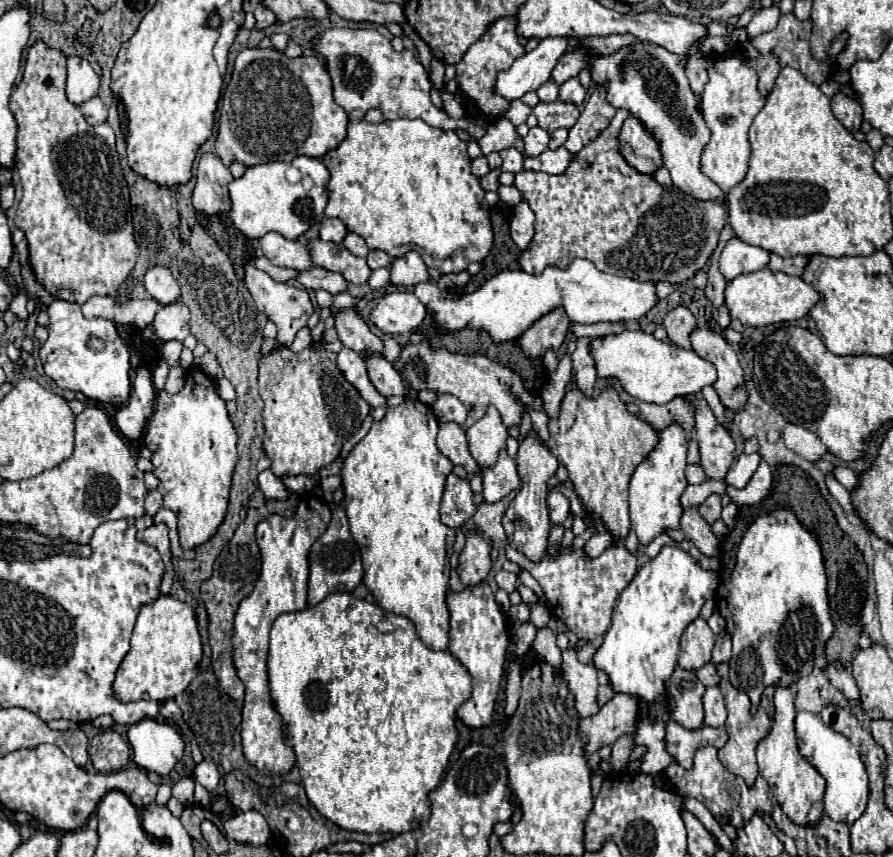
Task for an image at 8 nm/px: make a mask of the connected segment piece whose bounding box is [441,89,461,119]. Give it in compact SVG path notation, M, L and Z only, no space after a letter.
M441 89L441 97L443 97L443 107L445 107L445 113L449 113L451 117L459 117L459 109L461 109L461 103L457 101L455 95L451 93L445 93L445 89Z

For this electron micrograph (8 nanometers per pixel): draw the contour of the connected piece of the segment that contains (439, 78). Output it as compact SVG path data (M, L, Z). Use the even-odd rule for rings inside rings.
M433 59L433 61L431 61L431 67L429 67L429 73L431 73L433 87L435 87L437 91L443 87L443 71L445 71L445 65L443 65L439 59Z

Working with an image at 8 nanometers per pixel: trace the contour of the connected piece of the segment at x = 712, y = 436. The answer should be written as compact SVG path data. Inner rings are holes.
M689 395L687 399L699 407L699 411L695 411L695 429L701 449L701 467L709 479L725 479L735 459L735 443L731 435L715 421L705 399L697 399L695 395Z

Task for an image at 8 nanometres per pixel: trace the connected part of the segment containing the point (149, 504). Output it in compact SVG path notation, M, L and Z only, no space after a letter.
M157 489L149 491L149 493L147 493L147 497L145 497L145 511L153 517L153 515L159 511L161 501L163 501L163 497L159 495L159 491L157 491Z

